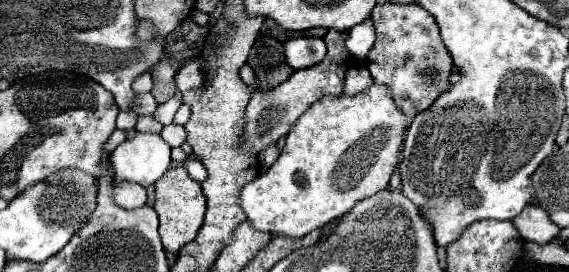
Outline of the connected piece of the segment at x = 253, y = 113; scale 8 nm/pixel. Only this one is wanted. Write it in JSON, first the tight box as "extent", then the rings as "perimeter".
{"extent":[240,30,354,154],"perimeter":[[[328,30],[324,36],[324,42],[328,46],[326,58],[310,68],[296,70],[284,84],[264,92],[256,90],[250,98],[250,104],[246,106],[246,124],[244,124],[244,136],[240,140],[240,148],[250,150],[254,154],[260,154],[264,148],[276,144],[282,136],[290,132],[290,128],[296,124],[296,120],[322,96],[340,96],[344,88],[344,76],[350,66],[354,66],[354,56],[346,52],[346,34],[338,30]]]}

